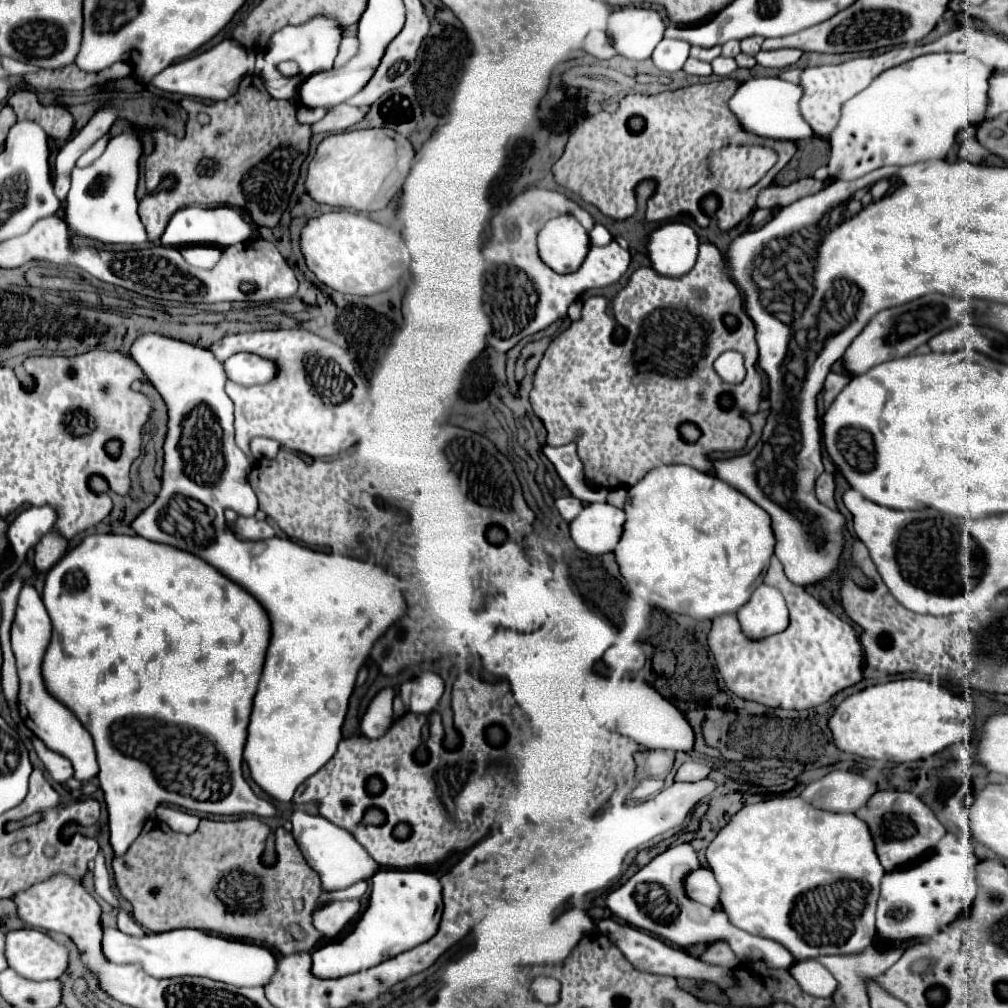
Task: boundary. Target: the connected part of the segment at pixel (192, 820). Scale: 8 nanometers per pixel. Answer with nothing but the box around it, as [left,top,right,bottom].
[156,804,200,834]

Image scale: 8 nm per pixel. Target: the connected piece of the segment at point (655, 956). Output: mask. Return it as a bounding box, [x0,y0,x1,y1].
[598,918,734,988]

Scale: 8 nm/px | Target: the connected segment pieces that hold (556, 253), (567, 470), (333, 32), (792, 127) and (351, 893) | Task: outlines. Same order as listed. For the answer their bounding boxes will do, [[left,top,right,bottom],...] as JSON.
[[538,214,588,274],[542,444,610,502],[254,16,342,100],[730,78,812,140],[320,880,366,902]]

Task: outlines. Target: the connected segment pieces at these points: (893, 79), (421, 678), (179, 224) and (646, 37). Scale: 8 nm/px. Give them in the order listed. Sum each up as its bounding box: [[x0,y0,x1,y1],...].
[[830,52,990,180],[399,671,445,714],[162,206,252,246],[610,6,666,56]]

